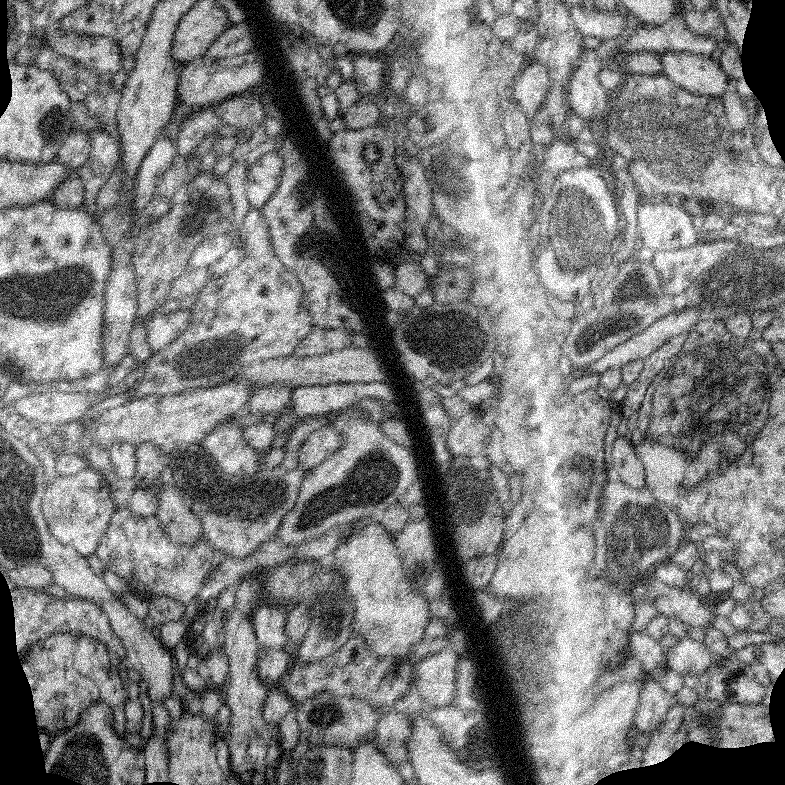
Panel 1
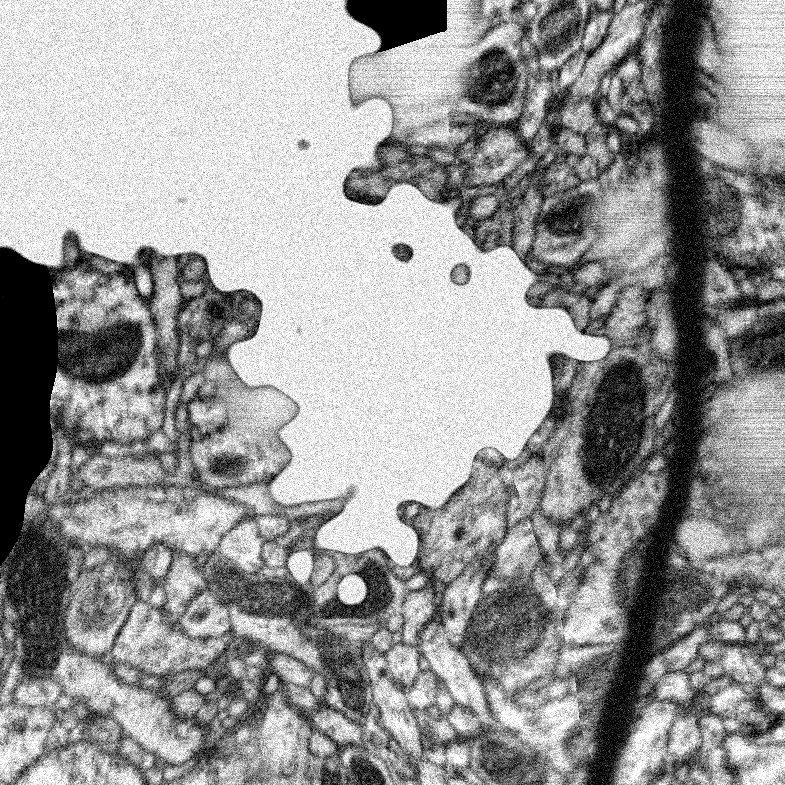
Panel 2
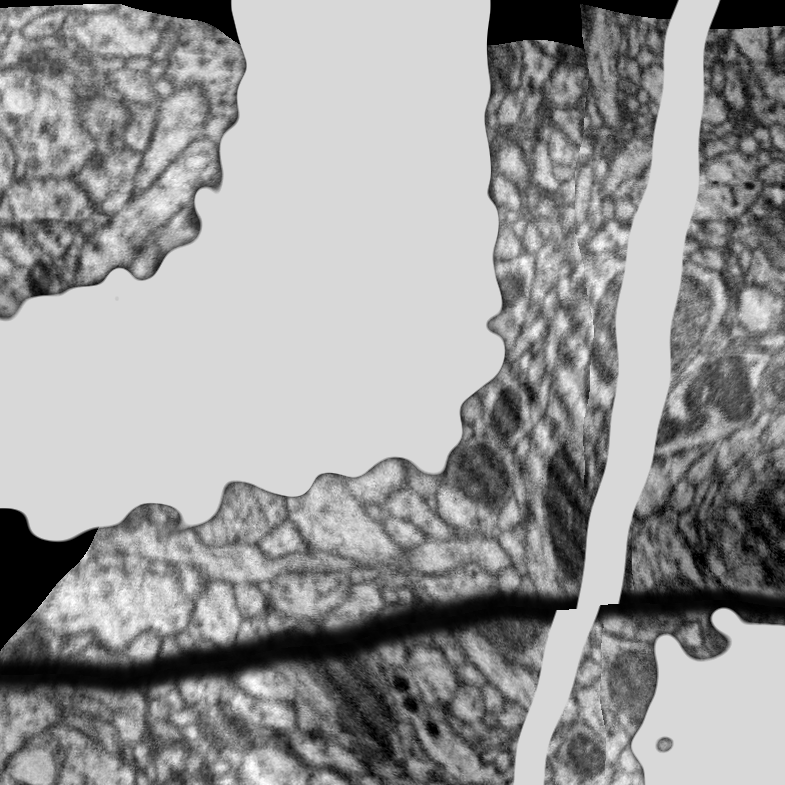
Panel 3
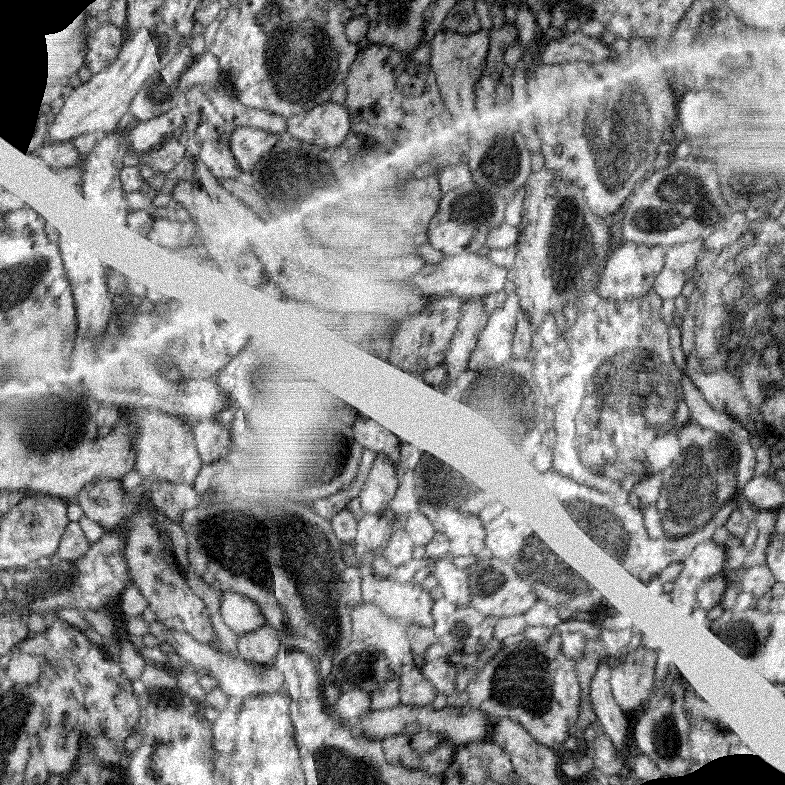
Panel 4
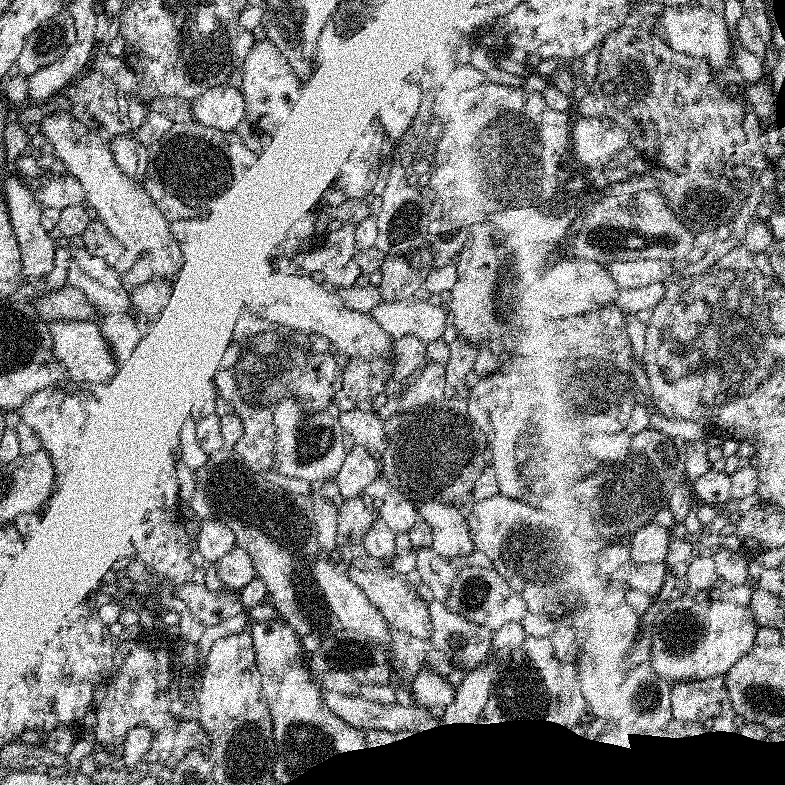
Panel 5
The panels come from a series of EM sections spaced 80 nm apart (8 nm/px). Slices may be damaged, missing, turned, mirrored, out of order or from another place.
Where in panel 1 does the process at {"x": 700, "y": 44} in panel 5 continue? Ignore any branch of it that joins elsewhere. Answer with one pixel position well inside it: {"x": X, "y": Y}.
{"x": 700, "y": 75}

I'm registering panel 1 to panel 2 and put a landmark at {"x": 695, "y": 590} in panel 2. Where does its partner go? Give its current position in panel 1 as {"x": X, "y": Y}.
{"x": 658, "y": 525}

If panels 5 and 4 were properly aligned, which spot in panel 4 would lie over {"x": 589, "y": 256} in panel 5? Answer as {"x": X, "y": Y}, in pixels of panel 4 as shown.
{"x": 638, "y": 235}

